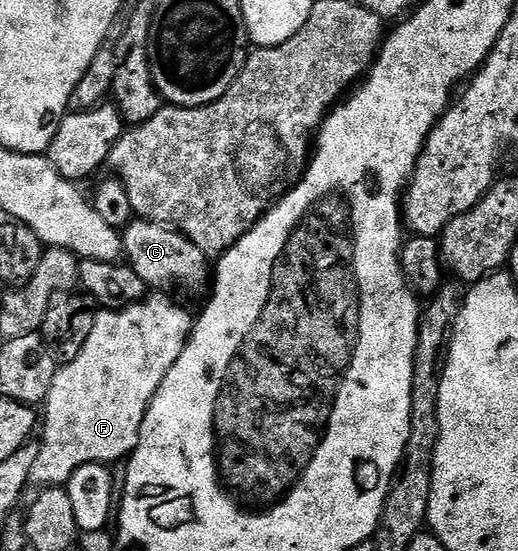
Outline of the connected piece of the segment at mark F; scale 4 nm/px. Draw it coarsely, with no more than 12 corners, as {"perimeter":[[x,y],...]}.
{"perimeter":[[157,290],[98,311],[43,402],[29,479],[137,449],[195,323]]}

